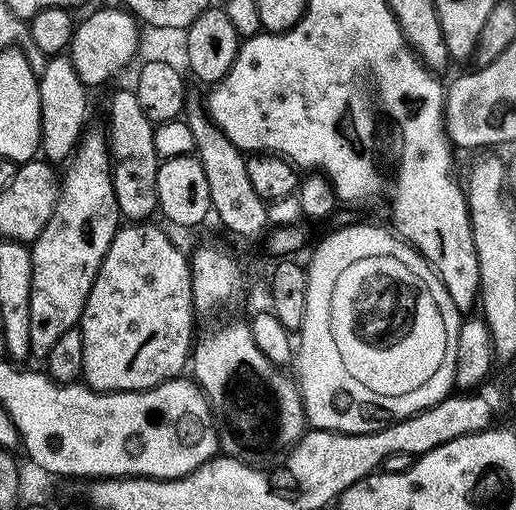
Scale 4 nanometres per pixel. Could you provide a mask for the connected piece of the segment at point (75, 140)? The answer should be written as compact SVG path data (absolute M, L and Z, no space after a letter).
M53 56L45 67L40 67L37 83L39 84L39 108L41 109L41 148L44 161L50 164L68 163L73 157L86 129L85 121L89 118L90 91L79 80L75 68L68 56Z

